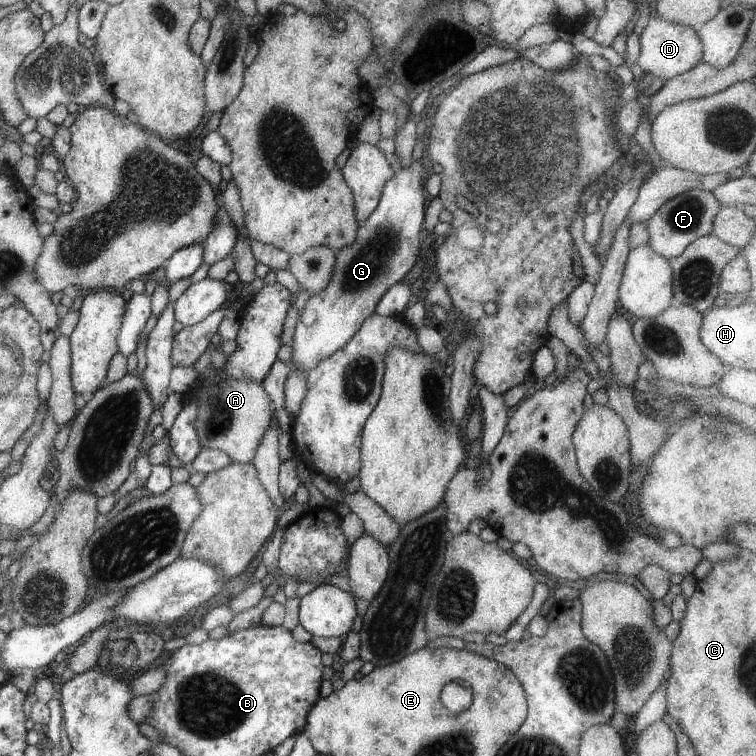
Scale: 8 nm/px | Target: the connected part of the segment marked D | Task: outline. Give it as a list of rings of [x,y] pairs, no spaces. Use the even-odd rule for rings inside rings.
[[[657,15],[649,17],[641,34],[638,35],[638,41],[640,51],[637,64],[644,73],[651,73],[653,76],[667,80],[687,72],[691,67],[701,62],[702,44],[696,30],[662,20]]]

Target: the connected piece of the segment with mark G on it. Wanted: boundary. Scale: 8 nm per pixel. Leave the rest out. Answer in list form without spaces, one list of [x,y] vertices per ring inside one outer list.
[[[412,160],[411,166],[406,169],[401,169],[392,174],[392,177],[383,185],[379,202],[375,207],[375,210],[357,227],[355,238],[349,246],[343,247],[340,251],[335,254],[335,262],[333,263],[333,270],[331,271],[331,276],[327,286],[317,294],[312,294],[309,296],[305,306],[298,310],[299,320],[294,326],[294,333],[292,336],[292,351],[291,358],[287,364],[290,367],[297,367],[298,369],[303,369],[307,372],[310,368],[313,368],[317,362],[327,358],[328,355],[333,354],[336,350],[339,350],[344,344],[349,342],[349,339],[355,334],[356,330],[362,325],[363,320],[367,318],[371,313],[374,312],[375,305],[379,302],[379,299],[386,293],[386,290],[396,282],[401,281],[403,276],[409,272],[409,269],[415,264],[417,260],[417,253],[419,252],[419,229],[421,228],[421,223],[423,222],[423,208],[425,208],[425,200],[423,199],[423,193],[425,192],[422,183],[422,176],[424,171],[421,168],[420,160]]]

